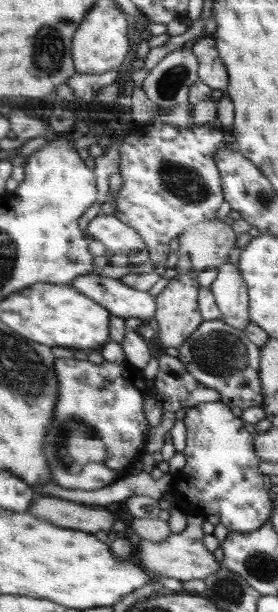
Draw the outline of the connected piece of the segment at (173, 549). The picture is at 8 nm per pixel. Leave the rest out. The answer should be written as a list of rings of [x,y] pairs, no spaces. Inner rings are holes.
[[[202,515],[189,516],[188,525],[184,531],[180,533],[170,532],[166,540],[162,540],[162,542],[139,539],[135,551],[136,559],[140,561],[146,571],[152,571],[158,577],[174,577],[174,579],[179,579],[180,581],[204,579],[218,573],[220,569],[223,569],[223,565],[217,563],[216,557],[202,543],[205,519],[206,517]]]

